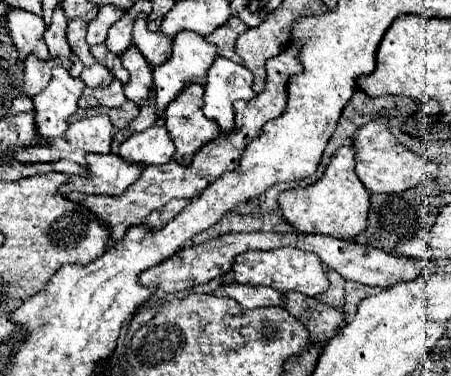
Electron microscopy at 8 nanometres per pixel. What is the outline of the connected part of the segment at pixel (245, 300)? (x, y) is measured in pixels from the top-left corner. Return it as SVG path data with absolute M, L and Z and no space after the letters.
M232 282L230 286L222 286L228 296L232 296L236 302L240 302L242 308L262 308L262 306L286 306L286 298L282 292L268 288L268 286L240 286Z

